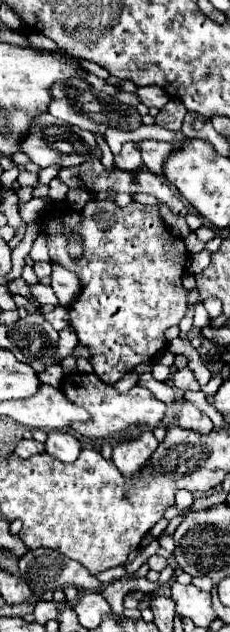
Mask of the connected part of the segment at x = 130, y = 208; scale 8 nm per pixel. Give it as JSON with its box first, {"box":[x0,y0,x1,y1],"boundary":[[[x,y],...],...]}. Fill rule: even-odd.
{"box":[48,200,188,384],"boundary":[[[90,200],[90,202],[84,206],[84,210],[82,210],[82,224],[80,224],[80,228],[76,228],[76,232],[80,234],[80,242],[82,242],[82,256],[74,260],[74,258],[68,254],[68,238],[48,236],[48,240],[50,240],[50,258],[52,258],[52,262],[56,262],[56,264],[60,262],[62,268],[72,270],[72,272],[78,274],[78,278],[80,278],[80,294],[78,294],[78,296],[72,300],[72,304],[68,306],[68,310],[70,310],[70,326],[74,328],[78,340],[92,350],[90,364],[94,366],[96,374],[98,374],[104,382],[114,384],[114,382],[118,382],[126,372],[130,372],[136,364],[146,362],[146,360],[152,360],[152,358],[156,356],[156,352],[160,352],[160,350],[166,346],[164,330],[170,328],[170,326],[178,326],[180,318],[186,314],[186,304],[188,304],[188,302],[186,302],[186,290],[184,290],[184,286],[182,286],[182,274],[184,274],[186,264],[188,264],[188,250],[186,250],[182,238],[176,236],[176,234],[172,234],[172,230],[164,224],[164,220],[160,218],[156,206],[142,206],[142,204],[138,204],[138,202],[130,202],[128,206],[120,208],[120,206],[116,206],[112,200]]]}

